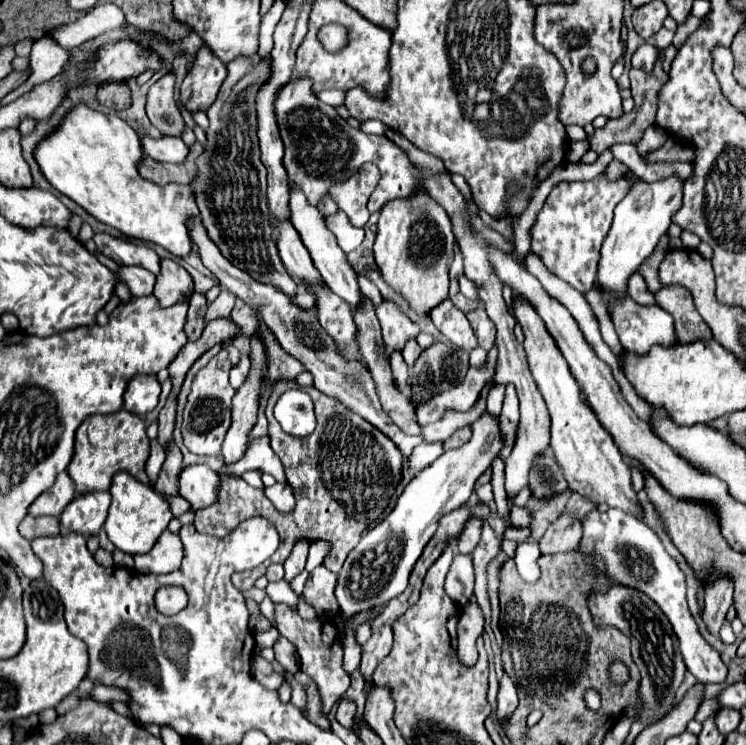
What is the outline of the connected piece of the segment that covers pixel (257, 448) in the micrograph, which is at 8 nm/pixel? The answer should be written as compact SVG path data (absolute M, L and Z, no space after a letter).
M267 437L253 441L251 447L249 447L249 451L245 453L245 457L243 457L239 463L235 463L235 465L223 465L223 469L219 469L219 473L221 473L221 475L241 477L241 475L243 475L245 471L249 471L249 469L261 469L263 473L271 473L277 481L285 481L281 461L279 461L279 457L273 453Z

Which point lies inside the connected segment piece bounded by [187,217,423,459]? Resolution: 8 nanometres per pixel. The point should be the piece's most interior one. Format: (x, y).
(296, 329)

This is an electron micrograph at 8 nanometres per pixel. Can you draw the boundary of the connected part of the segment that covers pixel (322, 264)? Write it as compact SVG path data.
M289 183L289 211L291 211L291 223L293 227L299 231L301 239L303 239L303 245L307 247L317 271L321 273L323 281L327 285L331 285L333 293L337 293L339 297L343 297L343 301L347 301L351 305L351 309L355 311L359 305L361 305L361 291L359 291L359 283L357 283L357 273L353 271L353 267L349 265L347 261L347 255L343 253L343 249L337 245L333 233L327 229L325 225L325 217L321 215L321 211L313 205L309 205L305 193L295 185L295 183Z

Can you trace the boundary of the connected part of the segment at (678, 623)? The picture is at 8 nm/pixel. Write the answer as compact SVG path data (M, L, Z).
M597 509L589 513L587 519L583 519L583 537L579 543L579 549L589 553L599 553L607 563L609 579L615 583L627 583L643 593L647 593L657 605L663 607L663 613L669 617L679 643L681 653L685 659L687 669L697 677L699 683L721 683L727 677L727 667L719 659L717 651L707 645L707 641L701 637L695 619L689 613L687 601L685 601L685 575L677 567L675 559L669 557L669 553L663 549L659 537L637 517L621 511L621 509L609 509L605 513L599 513Z

